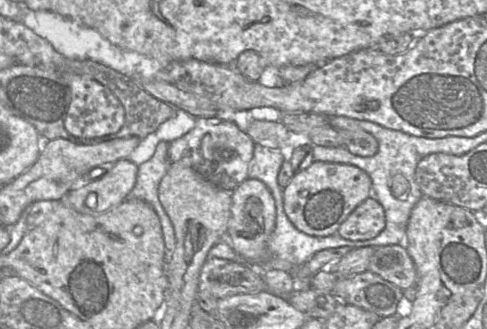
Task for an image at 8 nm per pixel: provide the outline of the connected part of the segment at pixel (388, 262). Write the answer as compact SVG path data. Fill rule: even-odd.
M405 244L375 247L368 271L381 276L402 290L417 284L416 268Z

